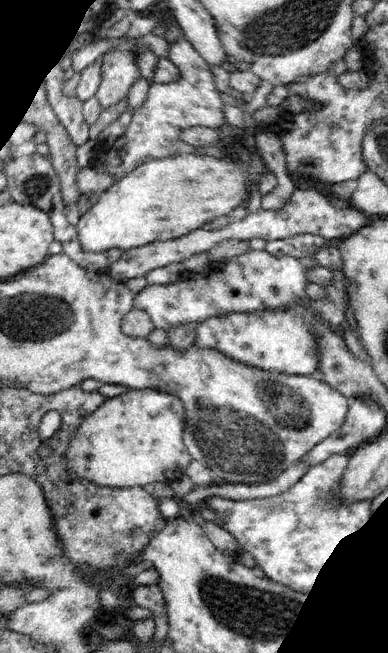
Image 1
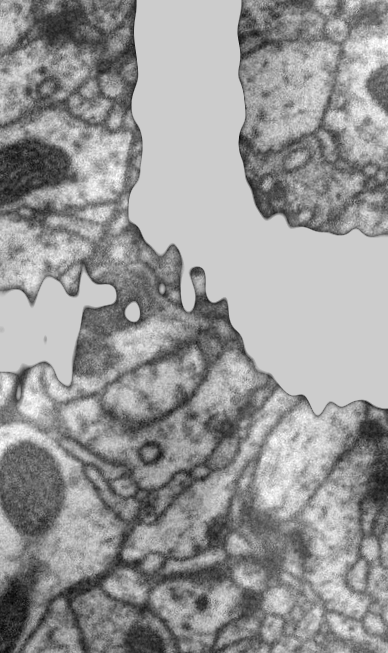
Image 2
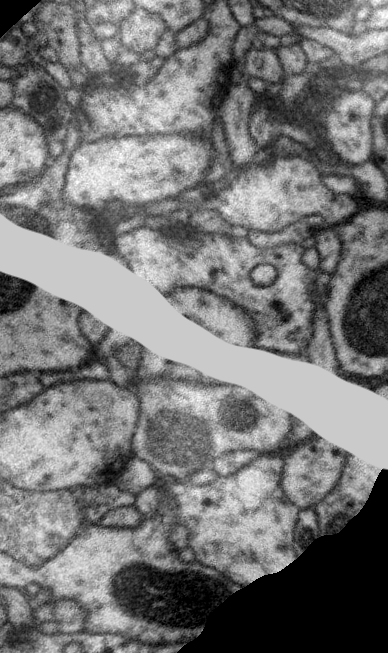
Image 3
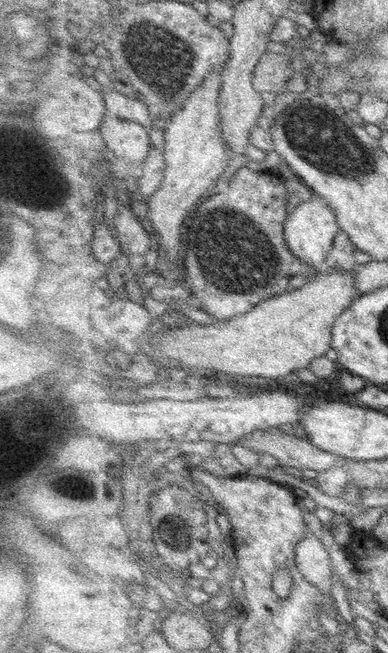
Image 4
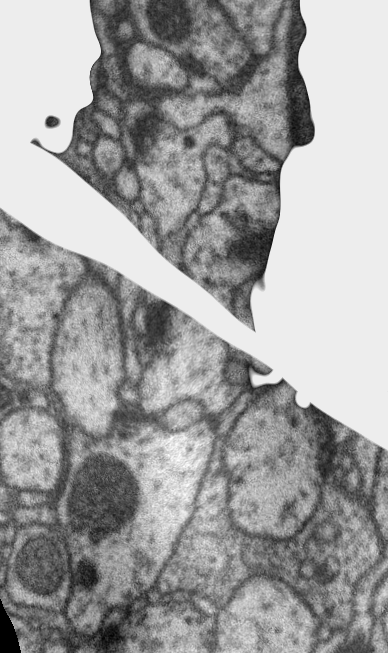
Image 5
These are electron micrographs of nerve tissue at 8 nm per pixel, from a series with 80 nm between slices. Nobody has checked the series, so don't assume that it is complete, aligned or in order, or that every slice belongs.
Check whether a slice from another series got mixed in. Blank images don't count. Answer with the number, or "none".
4

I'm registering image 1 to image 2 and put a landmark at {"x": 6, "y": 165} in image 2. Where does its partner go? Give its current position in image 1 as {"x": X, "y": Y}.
{"x": 246, "y": 618}

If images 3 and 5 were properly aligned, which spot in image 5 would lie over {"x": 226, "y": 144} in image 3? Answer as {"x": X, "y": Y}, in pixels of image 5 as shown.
{"x": 116, "y": 197}

